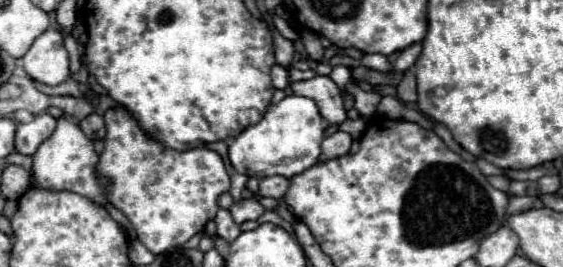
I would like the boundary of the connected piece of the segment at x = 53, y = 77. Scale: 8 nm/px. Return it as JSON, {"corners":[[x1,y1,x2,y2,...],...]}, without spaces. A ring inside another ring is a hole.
{"corners":[[44,31,22,57,26,73,40,83,58,85,70,77,68,51,64,49,62,31]]}

